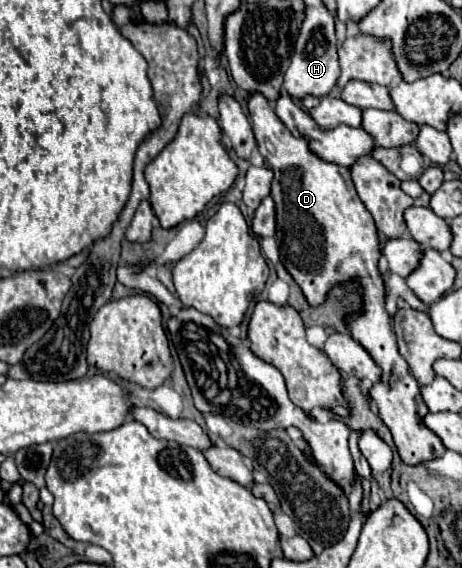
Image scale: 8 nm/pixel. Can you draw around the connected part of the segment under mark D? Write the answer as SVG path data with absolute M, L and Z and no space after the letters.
M259 93L249 95L247 101L249 101L249 111L251 111L251 121L253 121L259 151L265 157L265 167L273 171L271 197L275 201L275 211L277 211L275 239L279 241L279 253L281 253L287 273L295 279L295 283L301 287L305 299L313 307L321 305L327 299L327 293L333 285L347 283L351 279L357 279L361 283L363 303L361 303L359 311L353 311L349 317L345 317L345 329L371 355L371 359L383 371L381 379L369 389L369 397L377 403L377 409L379 409L377 413L379 413L381 421L389 427L393 441L397 445L397 451L407 465L417 465L427 459L441 457L445 453L441 439L423 425L423 415L427 415L429 409L419 395L419 391L421 391L419 383L413 379L413 375L409 373L409 365L397 351L395 333L389 325L391 315L385 309L385 285L383 285L383 273L379 269L381 249L379 249L379 241L377 241L377 229L371 219L371 213L365 209L365 205L361 203L361 199L351 183L349 169L335 165L335 163L327 163L327 161L319 159L315 153L311 153L307 139L293 137L287 131L287 127L281 123L281 119L275 115L271 103L267 99L263 99L263 95L259 95Z

